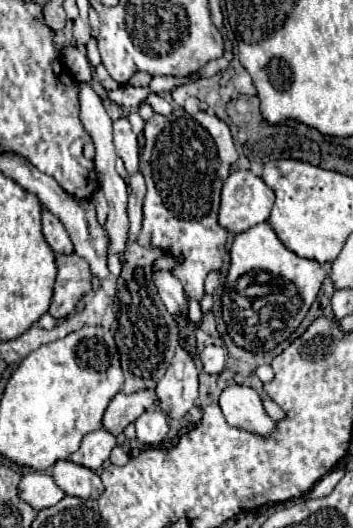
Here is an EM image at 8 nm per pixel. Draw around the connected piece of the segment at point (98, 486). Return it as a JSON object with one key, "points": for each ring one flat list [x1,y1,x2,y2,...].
{"points":[[66,459,64,461,58,461,54,465,52,477,54,477,56,485,66,495,72,495,72,497,96,499,104,491,98,473,90,471,88,467,82,467,82,465,76,465,72,461,66,461]]}

